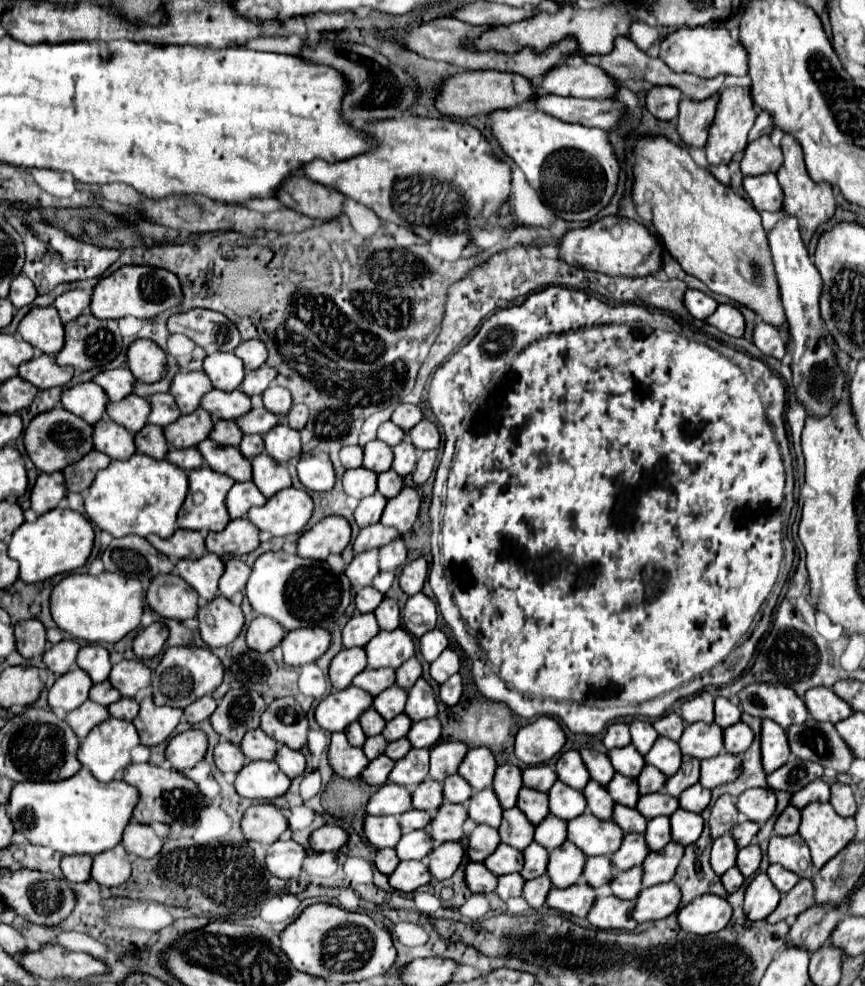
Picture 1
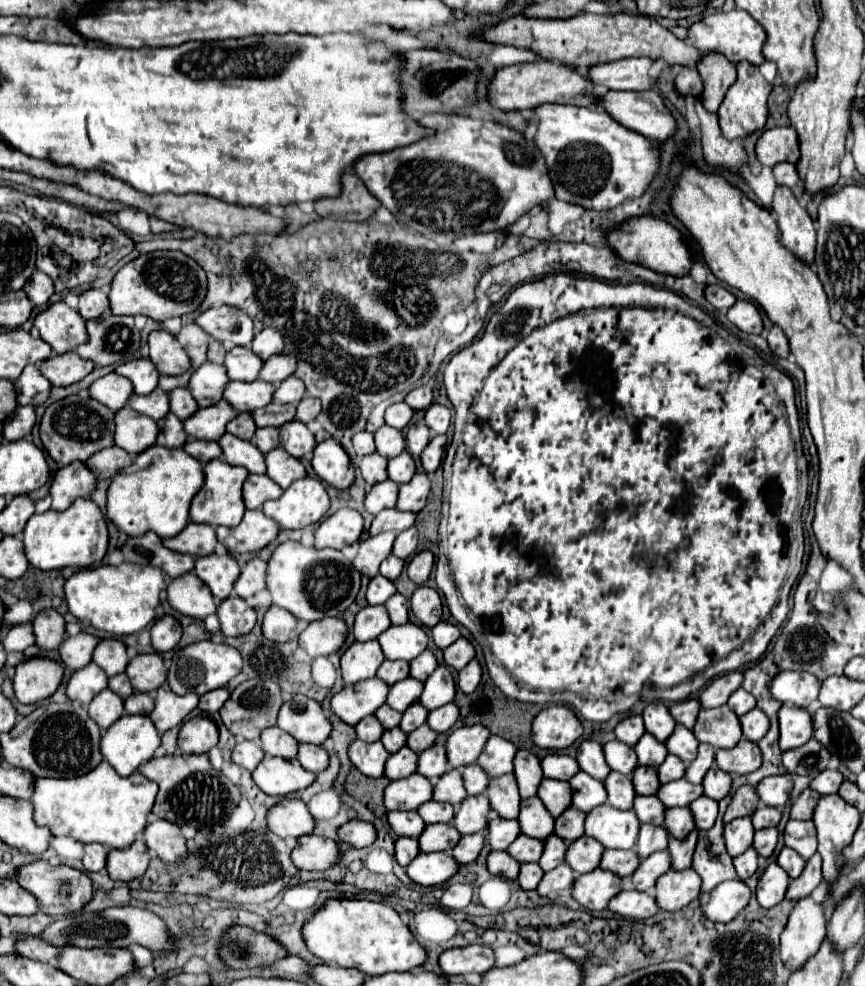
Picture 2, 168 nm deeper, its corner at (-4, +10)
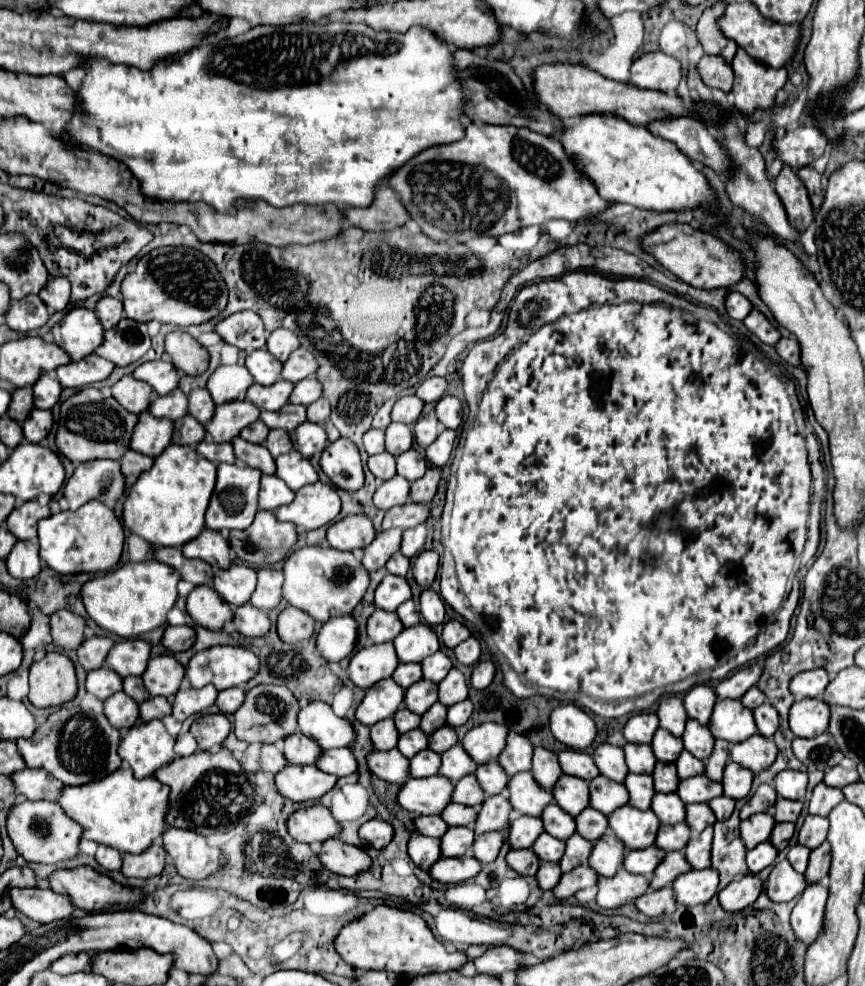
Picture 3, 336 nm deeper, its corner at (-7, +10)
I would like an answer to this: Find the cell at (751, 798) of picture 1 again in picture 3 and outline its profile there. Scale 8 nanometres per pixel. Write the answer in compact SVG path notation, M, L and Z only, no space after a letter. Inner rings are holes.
M782 770L774 778L776 794L788 800L802 800L806 794L806 784L808 784L808 774L796 770Z

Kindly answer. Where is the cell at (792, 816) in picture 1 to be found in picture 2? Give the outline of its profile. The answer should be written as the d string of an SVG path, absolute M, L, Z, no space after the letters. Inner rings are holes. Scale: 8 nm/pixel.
M811 788L803 790L803 792L801 792L801 796L793 802L791 818L793 818L793 820L811 820L813 810L815 810L815 806L817 806L819 798L821 798L821 794L819 794L819 792L815 792L815 790L811 790Z

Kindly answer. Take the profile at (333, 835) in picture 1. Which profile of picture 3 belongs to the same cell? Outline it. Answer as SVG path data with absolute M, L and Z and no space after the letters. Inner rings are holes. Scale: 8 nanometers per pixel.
M380 818L368 820L368 822L362 824L360 830L358 830L360 840L362 840L366 846L376 848L376 850L382 850L384 846L388 846L390 840L392 840L392 834L394 834L392 824L384 822L384 820L380 820Z

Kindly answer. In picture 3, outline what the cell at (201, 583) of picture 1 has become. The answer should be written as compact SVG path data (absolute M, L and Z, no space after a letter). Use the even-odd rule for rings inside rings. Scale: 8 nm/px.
M230 564L228 570L216 570L212 588L232 606L242 606L250 600L256 588L256 570L246 564Z

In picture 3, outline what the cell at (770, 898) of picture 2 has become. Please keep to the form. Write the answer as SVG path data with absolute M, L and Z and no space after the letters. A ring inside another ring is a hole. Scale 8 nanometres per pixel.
M782 860L772 868L768 876L766 894L768 898L772 898L772 902L788 902L794 896L802 894L804 888L806 888L804 876L798 874L788 860Z

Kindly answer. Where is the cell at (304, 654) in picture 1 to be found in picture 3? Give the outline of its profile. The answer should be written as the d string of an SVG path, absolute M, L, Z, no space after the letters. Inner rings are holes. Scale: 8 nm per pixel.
M352 616L330 618L316 634L316 648L328 662L340 662L356 646L356 620Z

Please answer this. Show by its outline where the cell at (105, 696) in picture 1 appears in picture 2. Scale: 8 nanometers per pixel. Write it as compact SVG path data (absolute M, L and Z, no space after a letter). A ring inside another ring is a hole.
M117 674L117 676L109 678L109 688L111 688L115 694L123 696L123 698L129 698L129 696L133 694L133 686L131 686L127 674Z

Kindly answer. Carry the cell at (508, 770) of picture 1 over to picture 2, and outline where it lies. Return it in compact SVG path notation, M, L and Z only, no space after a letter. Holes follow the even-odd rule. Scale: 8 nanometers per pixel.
M519 750L515 758L515 778L519 784L519 794L521 798L531 798L537 794L537 788L543 780L543 770L541 770L541 760L537 754L529 750Z

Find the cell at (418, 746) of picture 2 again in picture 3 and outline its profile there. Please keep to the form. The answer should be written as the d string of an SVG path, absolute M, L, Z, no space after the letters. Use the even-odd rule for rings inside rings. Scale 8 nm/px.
M442 726L440 730L432 732L432 736L428 736L428 748L434 750L434 752L438 752L438 754L446 752L456 742L458 742L458 736L456 736L454 728L450 728L450 726Z

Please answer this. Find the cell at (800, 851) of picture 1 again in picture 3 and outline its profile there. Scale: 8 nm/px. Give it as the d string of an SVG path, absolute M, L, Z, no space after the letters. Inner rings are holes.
M806 816L804 824L798 830L798 844L814 850L818 848L828 834L828 820L820 816Z

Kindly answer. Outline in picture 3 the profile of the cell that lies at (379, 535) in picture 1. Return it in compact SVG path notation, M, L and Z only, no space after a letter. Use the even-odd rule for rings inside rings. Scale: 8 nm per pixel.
M408 502L408 504L402 504L402 506L396 506L396 508L390 508L384 516L384 522L382 522L382 530L388 530L388 528L414 528L418 524L422 524L424 520L428 518L428 504L414 504L414 502Z

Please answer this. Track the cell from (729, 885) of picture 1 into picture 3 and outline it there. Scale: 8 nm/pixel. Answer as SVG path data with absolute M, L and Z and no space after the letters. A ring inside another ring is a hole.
M764 842L764 844L758 844L756 848L748 850L746 854L746 864L748 864L748 870L752 874L758 874L760 870L764 870L766 866L770 866L774 860L776 860L778 852L776 848L770 844L770 842Z

